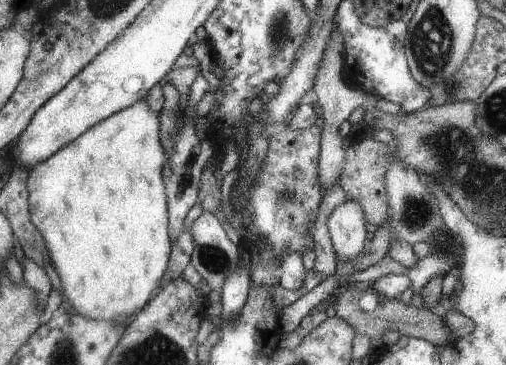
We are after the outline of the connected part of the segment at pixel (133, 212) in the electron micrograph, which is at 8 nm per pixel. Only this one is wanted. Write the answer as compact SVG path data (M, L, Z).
M140 98L131 106L118 110L115 114L95 123L69 144L62 146L50 158L31 167L27 172L27 202L30 207L31 222L43 235L51 263L61 281L61 296L69 313L80 314L83 318L93 320L122 320L126 325L128 319L132 319L155 293L155 287L159 286L159 279L166 273L171 251L171 241L166 233L168 227L166 227L166 195L162 185L162 163L164 163L164 151L158 143L158 117L154 111L150 111L144 98Z

